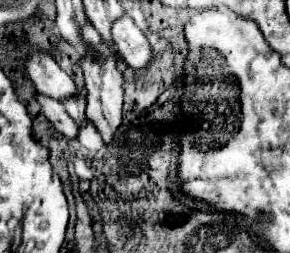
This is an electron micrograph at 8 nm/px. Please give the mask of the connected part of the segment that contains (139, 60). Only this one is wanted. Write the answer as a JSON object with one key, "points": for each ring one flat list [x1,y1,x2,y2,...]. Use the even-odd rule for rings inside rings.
{"points":[[121,17,113,23,113,41,115,47,119,49,119,53,123,55,123,59,127,59,127,63,133,69,147,69,153,63,153,51,151,45,147,41,147,37,143,35,143,31,133,23,131,17]]}

